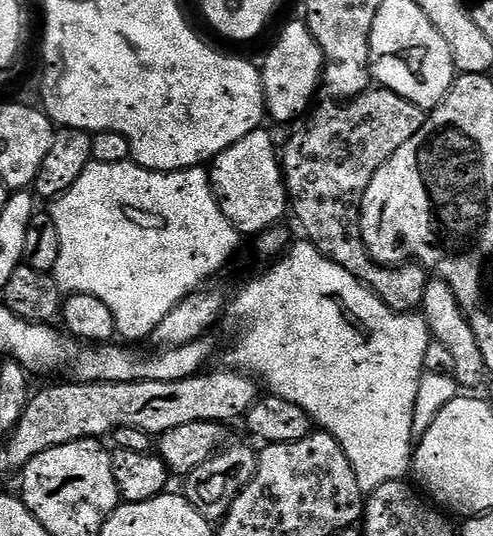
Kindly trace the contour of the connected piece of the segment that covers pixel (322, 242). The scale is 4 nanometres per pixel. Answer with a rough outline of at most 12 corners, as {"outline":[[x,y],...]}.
{"outline":[[378,85],[310,112],[281,151],[290,210],[321,254],[394,311],[420,265],[379,266],[359,210],[424,108]]}

